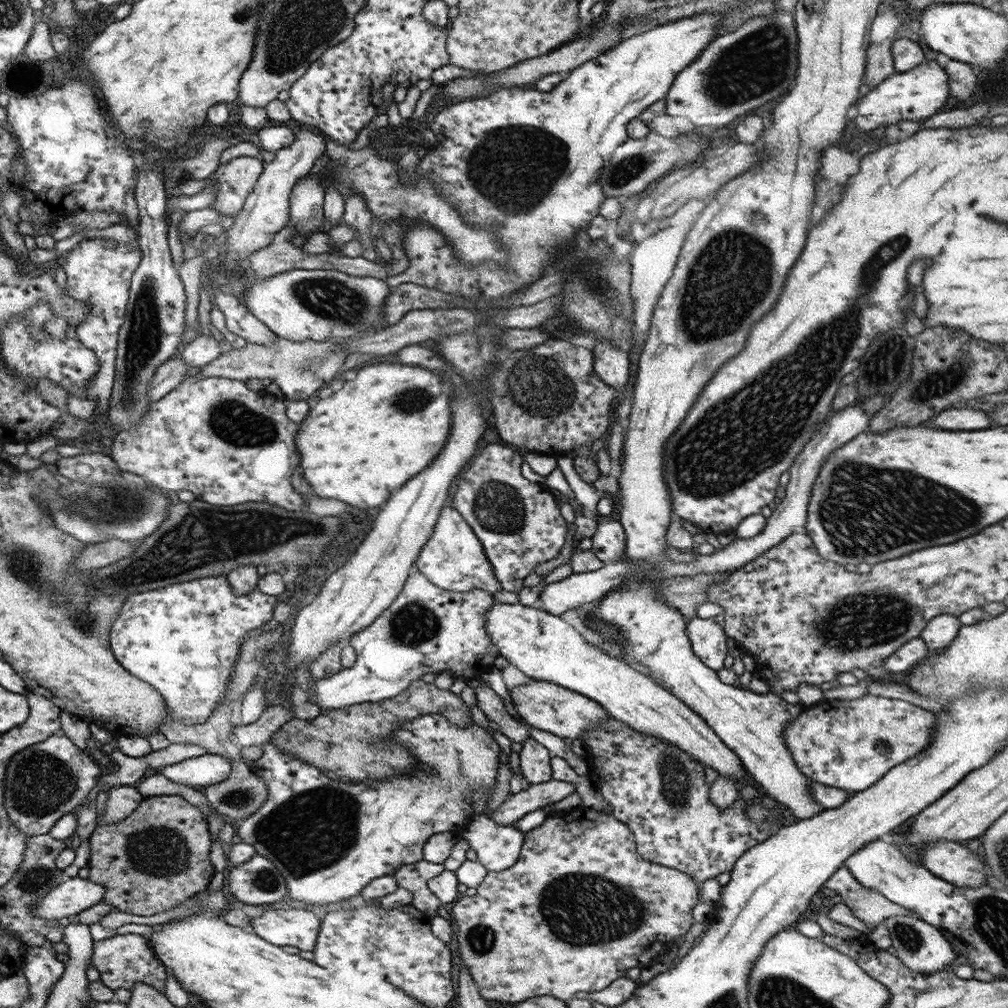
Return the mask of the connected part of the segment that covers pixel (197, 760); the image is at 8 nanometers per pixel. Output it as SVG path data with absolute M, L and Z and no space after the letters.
M206 753L165 766L161 769L161 773L178 784L204 788L226 780L233 766L234 762L220 754Z

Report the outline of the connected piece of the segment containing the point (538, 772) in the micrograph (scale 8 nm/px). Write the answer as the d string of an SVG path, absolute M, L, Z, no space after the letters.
M534 738L522 743L522 750L514 759L523 772L523 776L532 785L552 779L549 750Z

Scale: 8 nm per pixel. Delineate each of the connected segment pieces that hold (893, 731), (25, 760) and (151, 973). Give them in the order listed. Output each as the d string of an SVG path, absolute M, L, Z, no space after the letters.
M868 694L849 701L824 698L807 707L801 717L784 728L784 741L798 769L809 779L856 794L873 786L898 763L921 753L926 743L930 743L934 725L934 713L897 698Z
M65 734L50 735L45 741L28 746L10 758L5 779L5 804L10 821L30 837L49 834L58 820L72 813L78 804L84 802L90 790L98 784L98 778L100 778L100 766L88 756L88 752L84 754L82 750L78 750Z
M128 933L115 935L108 939L94 941L94 954L92 966L100 972L100 981L108 988L119 993L119 990L132 990L138 982L154 986L162 993L166 992L166 978L168 971L164 964L154 956L154 950L148 938L140 934Z

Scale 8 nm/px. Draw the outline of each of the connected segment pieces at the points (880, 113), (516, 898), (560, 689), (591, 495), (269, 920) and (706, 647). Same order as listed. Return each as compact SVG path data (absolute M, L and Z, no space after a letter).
M924 60L920 65L902 73L894 73L872 87L853 107L852 120L855 121L858 129L870 132L880 126L900 124L901 120L913 122L924 122L927 118L935 116L948 102L951 95L948 86L948 75L938 61Z
M584 806L574 808L567 813L557 813L545 818L542 825L524 833L521 856L512 867L500 872L488 871L482 883L476 887L476 895L460 895L450 905L454 916L454 931L458 941L462 965L468 965L472 979L476 981L478 991L487 1001L500 1001L506 1004L522 1002L529 998L550 995L565 1002L574 998L576 992L598 992L604 990L614 980L626 977L630 968L646 968L665 955L676 939L690 930L695 923L692 908L700 901L700 883L690 875L661 864L643 860L637 854L636 843L632 831L613 814L608 814Z
M532 679L509 691L516 712L526 724L562 738L581 739L586 731L600 727L600 724L605 724L606 718L610 718L598 702L553 682Z
M573 451L560 455L556 458L557 467L564 473L569 487L574 491L574 499L578 501L578 508L575 511L577 518L573 524L574 534L579 538L592 538L598 524L596 515L600 515L597 504L604 496L604 491L599 491L582 480L574 468L575 457Z
M272 908L262 911L260 914L252 914L250 930L261 935L266 942L276 946L296 946L300 950L312 952L317 946L317 938L321 932L321 921L310 909Z
M694 618L688 621L687 636L694 654L712 670L724 667L724 660L731 650L724 627L713 619Z

